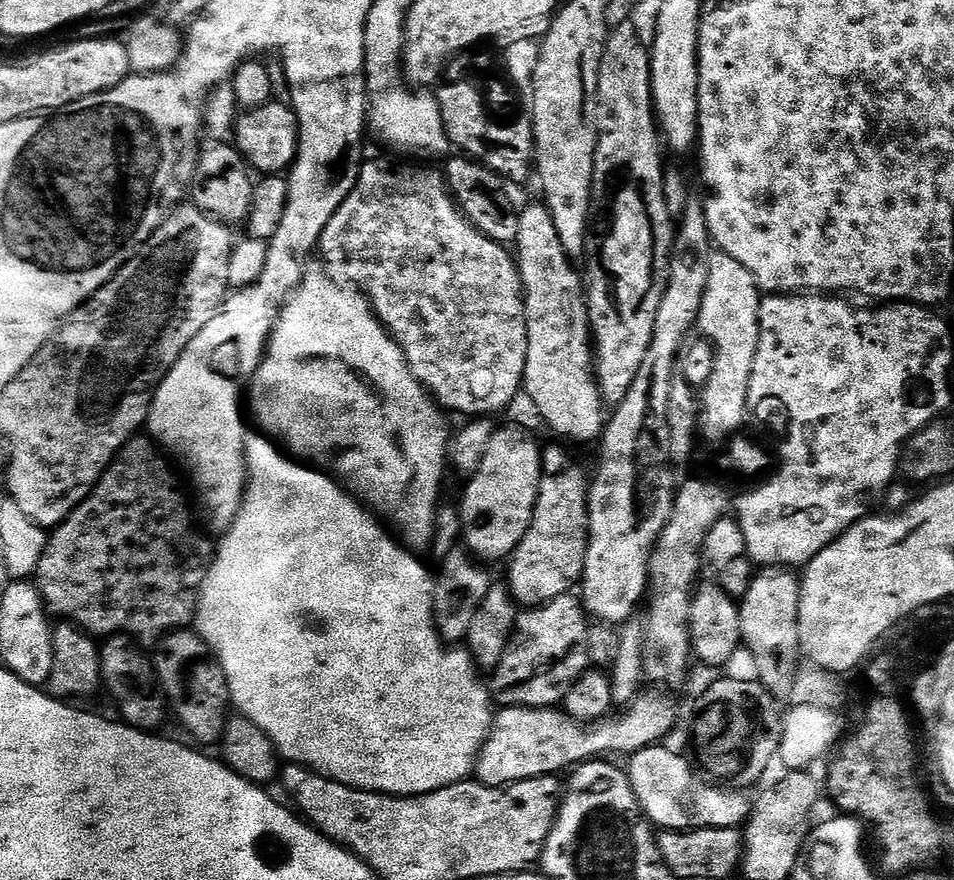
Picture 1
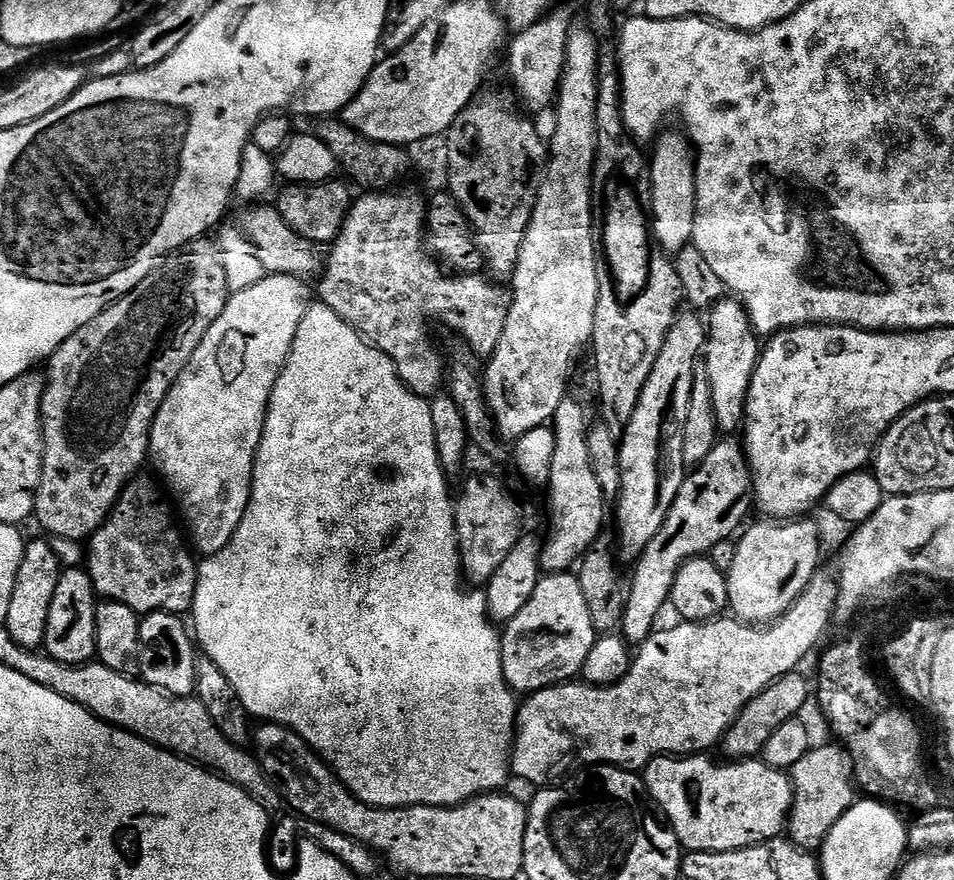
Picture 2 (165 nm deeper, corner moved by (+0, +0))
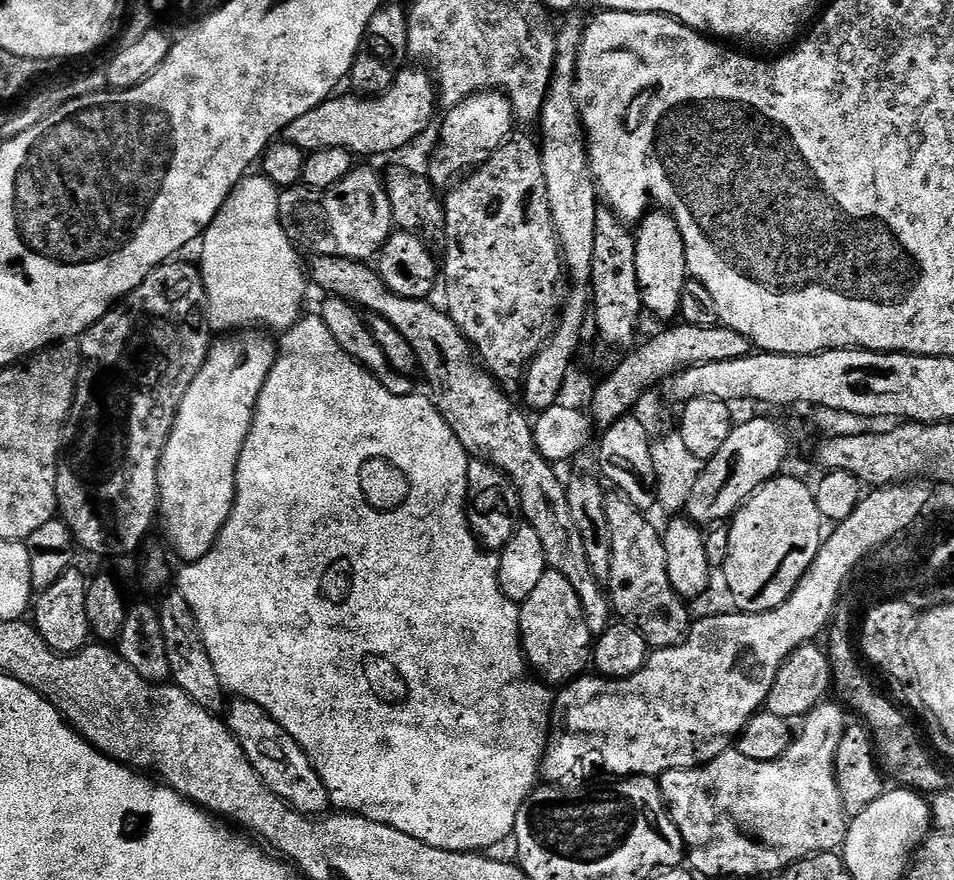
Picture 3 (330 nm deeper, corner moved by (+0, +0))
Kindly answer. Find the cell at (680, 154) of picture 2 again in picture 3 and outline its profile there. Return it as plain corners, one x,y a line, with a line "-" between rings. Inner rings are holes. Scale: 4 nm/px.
663,210
649,211
643,220
639,221
636,238
636,269
638,270
638,286
640,299
645,309
653,312
660,320
672,322
680,316
680,299
683,296
684,285
689,282
686,250
682,242
682,234
672,216

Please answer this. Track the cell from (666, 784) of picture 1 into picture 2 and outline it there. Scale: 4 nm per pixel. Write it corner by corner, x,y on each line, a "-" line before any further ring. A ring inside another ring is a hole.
693,754
683,758
673,758
670,756
658,756
649,762
647,768
643,769
642,779
646,785
646,791
654,801
655,807
662,813
663,819
668,827
674,830
674,834
680,839
681,849
689,852
721,852
722,850
742,850
746,846
755,844
766,844
770,840
777,839
785,831
786,825
792,815
792,782
787,771
771,768
765,764
763,759
753,758
751,760
741,760
739,762
724,762
728,764
715,764
704,754

